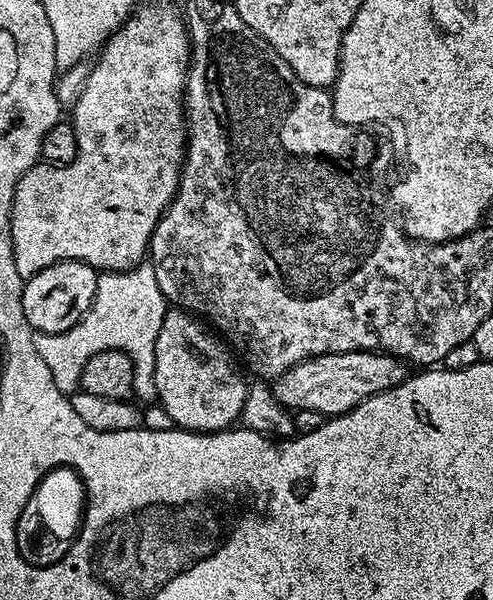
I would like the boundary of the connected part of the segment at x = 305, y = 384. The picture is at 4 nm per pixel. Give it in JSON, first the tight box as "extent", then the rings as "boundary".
{"extent":[272,350,407,416],"boundary":[[[356,350],[346,354],[324,354],[307,358],[283,372],[272,383],[274,397],[290,412],[314,410],[322,416],[336,416],[355,409],[363,400],[395,388],[407,377],[406,363],[389,354]]]}

